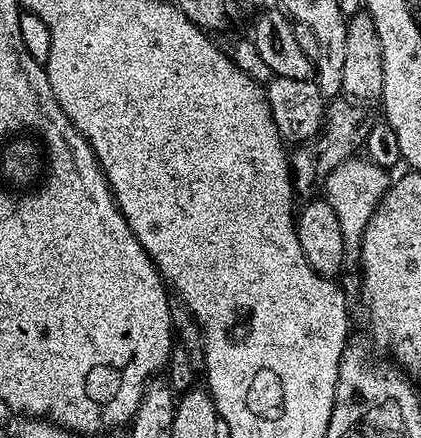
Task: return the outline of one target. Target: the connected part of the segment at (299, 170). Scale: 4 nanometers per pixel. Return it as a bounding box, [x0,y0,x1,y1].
[291,95,375,190]

